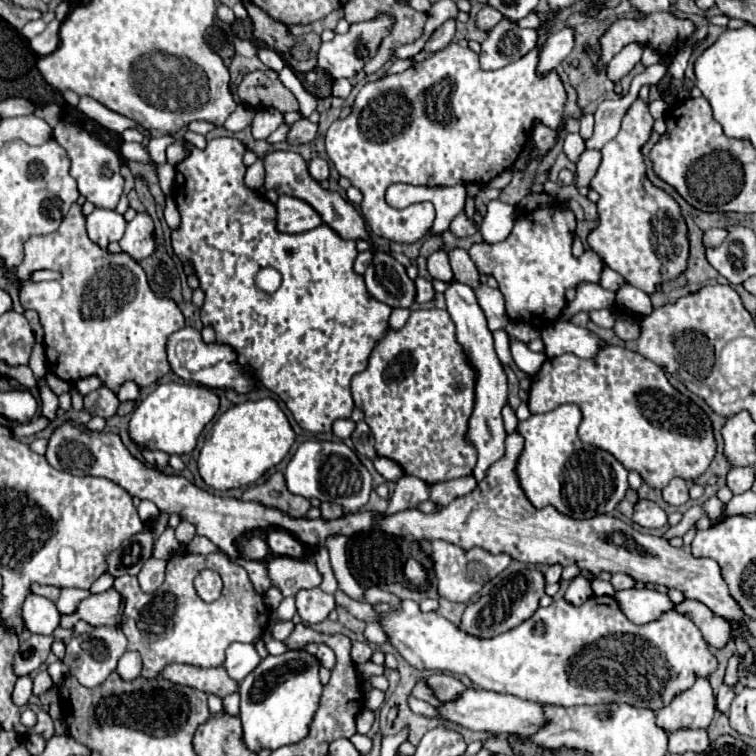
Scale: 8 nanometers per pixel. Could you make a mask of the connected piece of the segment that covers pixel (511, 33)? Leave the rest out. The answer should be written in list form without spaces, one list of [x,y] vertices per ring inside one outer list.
[[[503,18],[493,30],[487,32],[485,42],[481,44],[481,68],[499,70],[525,56],[529,50],[535,48],[535,44],[537,30],[519,28],[517,22]]]

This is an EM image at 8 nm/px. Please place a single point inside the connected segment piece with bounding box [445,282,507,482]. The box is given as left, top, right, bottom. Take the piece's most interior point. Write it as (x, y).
(485, 432)

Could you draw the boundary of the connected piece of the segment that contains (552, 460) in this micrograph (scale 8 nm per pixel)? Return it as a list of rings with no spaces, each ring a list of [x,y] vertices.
[[[563,404],[557,410],[529,416],[525,422],[519,422],[517,428],[525,438],[525,448],[519,456],[517,474],[519,474],[521,488],[525,490],[527,498],[535,508],[553,506],[565,516],[585,520],[585,518],[595,518],[597,514],[611,514],[617,508],[617,504],[625,498],[629,490],[629,482],[627,482],[627,470],[617,458],[613,458],[609,452],[601,448],[583,444],[579,440],[577,436],[579,424],[581,424],[581,410],[573,404]]]

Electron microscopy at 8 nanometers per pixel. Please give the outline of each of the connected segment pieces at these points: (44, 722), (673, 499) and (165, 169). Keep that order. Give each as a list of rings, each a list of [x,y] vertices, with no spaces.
[[[31,706],[31,708],[33,708],[33,712],[37,714],[37,724],[33,726],[33,732],[39,734],[39,736],[43,736],[45,740],[49,740],[49,738],[55,734],[53,720],[49,718],[49,714],[47,714],[43,708],[39,708],[39,706]]]
[[[673,478],[665,488],[663,488],[663,500],[671,506],[681,506],[689,500],[689,484],[681,478]]]
[[[155,164],[155,172],[161,184],[161,190],[165,196],[171,196],[171,188],[173,188],[173,180],[175,180],[175,170],[169,164]]]

